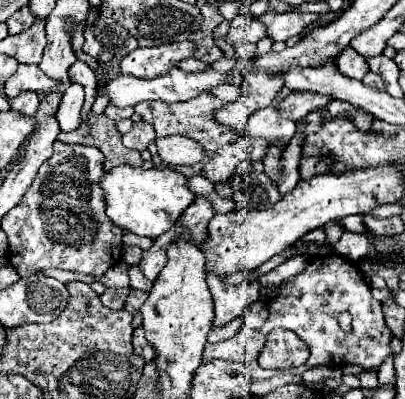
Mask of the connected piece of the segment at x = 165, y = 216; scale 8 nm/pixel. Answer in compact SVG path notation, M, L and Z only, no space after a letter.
M116 166L110 172L100 178L100 186L106 192L106 214L108 218L124 228L130 230L138 236L148 236L148 238L158 238L162 232L170 230L172 224L180 218L180 214L192 204L196 198L188 188L186 188L186 176L176 174L174 170L144 170L144 168L134 168L134 166Z

